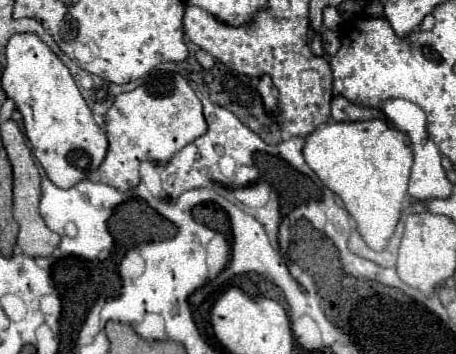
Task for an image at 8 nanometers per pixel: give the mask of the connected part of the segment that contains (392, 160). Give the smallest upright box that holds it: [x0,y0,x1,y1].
[302,119,414,251]

